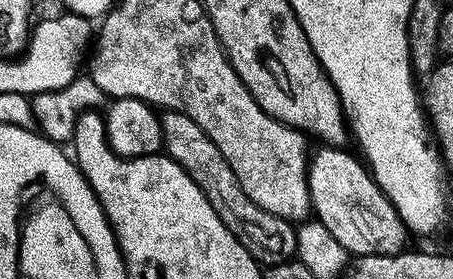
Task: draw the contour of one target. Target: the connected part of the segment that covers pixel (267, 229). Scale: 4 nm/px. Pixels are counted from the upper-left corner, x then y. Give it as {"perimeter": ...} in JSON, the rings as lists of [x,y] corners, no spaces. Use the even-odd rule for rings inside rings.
{"perimeter":[[[177,109],[166,112],[162,116],[161,125],[166,156],[183,166],[192,181],[203,191],[203,195],[207,195],[211,207],[215,207],[215,215],[223,219],[227,231],[231,231],[231,235],[235,235],[235,239],[239,239],[239,243],[247,247],[256,261],[272,262],[274,259],[297,257],[297,229],[281,217],[263,211],[259,203],[249,198],[222,151],[188,113]]]}

